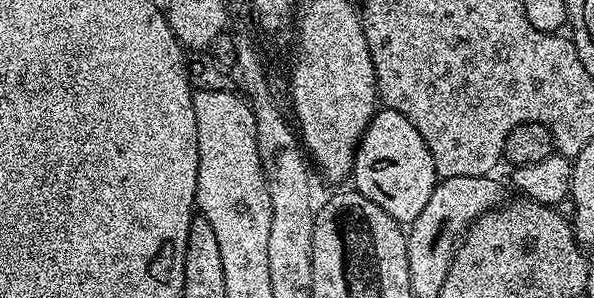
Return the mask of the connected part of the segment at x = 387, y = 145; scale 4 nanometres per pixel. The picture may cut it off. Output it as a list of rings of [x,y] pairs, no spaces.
[[[388,109],[378,110],[367,125],[361,144],[357,147],[357,155],[353,159],[351,183],[356,191],[363,197],[375,201],[379,209],[383,209],[398,223],[408,225],[415,217],[419,217],[419,213],[423,213],[423,205],[427,205],[427,197],[431,197],[437,182],[439,176],[433,158],[423,137],[419,137],[419,129],[415,129],[415,125],[411,125],[411,121],[403,117],[403,113],[395,113]]]

